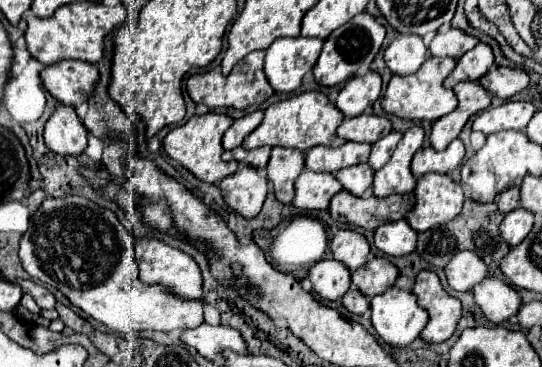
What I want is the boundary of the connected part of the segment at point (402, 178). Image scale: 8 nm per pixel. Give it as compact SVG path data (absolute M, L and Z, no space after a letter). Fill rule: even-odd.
M412 126L408 132L404 132L404 138L398 142L390 162L374 172L374 184L372 194L378 198L390 196L390 194L406 194L412 192L416 186L416 178L410 172L412 156L422 148L424 130L422 126Z

